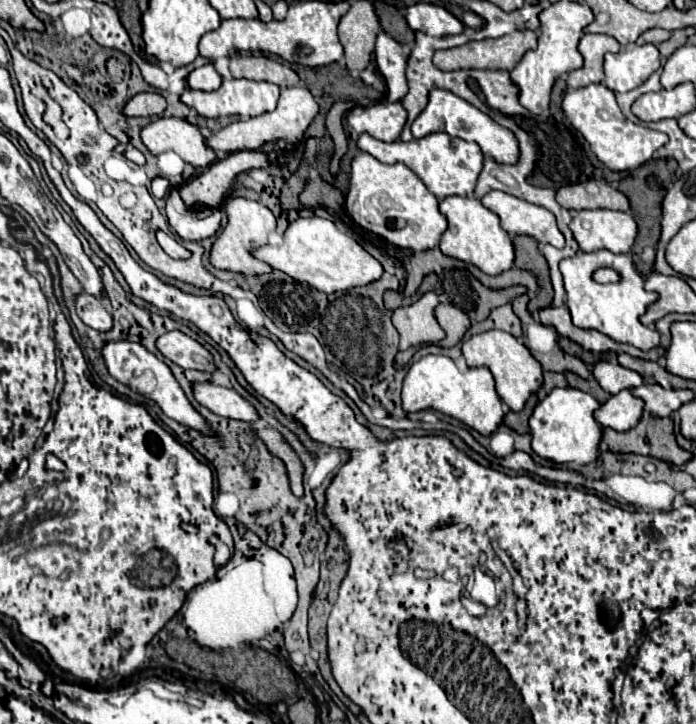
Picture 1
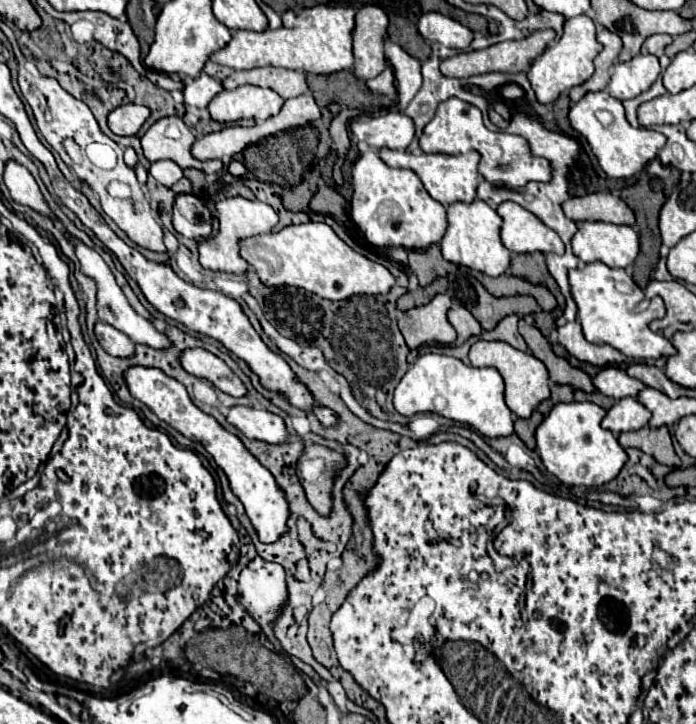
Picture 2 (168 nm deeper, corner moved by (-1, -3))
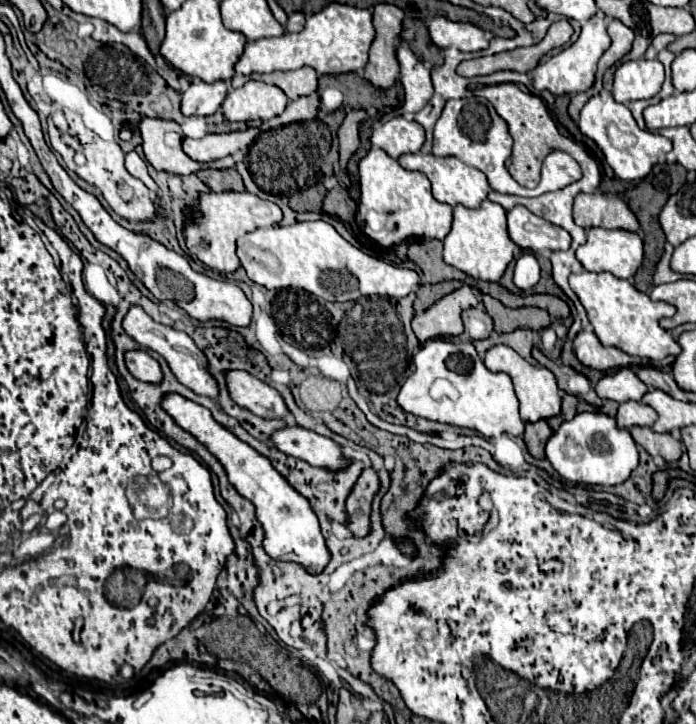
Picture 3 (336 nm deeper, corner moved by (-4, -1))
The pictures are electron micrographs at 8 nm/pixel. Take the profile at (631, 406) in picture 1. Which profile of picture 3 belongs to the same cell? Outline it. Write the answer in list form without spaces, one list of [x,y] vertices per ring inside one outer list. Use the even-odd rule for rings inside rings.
[[[626,401],[618,407],[616,415],[616,427],[618,429],[628,429],[634,425],[652,425],[656,421],[656,411],[640,401]]]

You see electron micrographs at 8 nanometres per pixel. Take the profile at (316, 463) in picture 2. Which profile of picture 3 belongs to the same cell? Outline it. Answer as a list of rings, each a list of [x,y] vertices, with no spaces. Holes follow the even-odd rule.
[[[364,467],[358,481],[350,489],[350,495],[346,497],[346,515],[348,515],[346,527],[356,537],[364,537],[370,531],[370,503],[378,487],[380,483],[376,471],[372,467]]]

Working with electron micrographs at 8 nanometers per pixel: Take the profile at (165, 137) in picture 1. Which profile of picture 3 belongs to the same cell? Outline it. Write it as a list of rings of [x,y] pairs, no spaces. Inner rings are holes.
[[[146,117],[140,121],[140,135],[144,141],[142,147],[144,147],[146,161],[158,171],[190,175],[190,173],[196,173],[206,167],[210,167],[210,169],[234,167],[232,157],[224,157],[220,161],[210,161],[208,165],[192,161],[182,151],[182,133],[180,133],[180,125],[176,121]]]

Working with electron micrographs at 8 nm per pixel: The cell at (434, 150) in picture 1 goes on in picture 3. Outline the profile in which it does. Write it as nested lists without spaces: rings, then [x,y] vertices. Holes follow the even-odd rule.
[[[406,153],[406,155],[398,157],[398,163],[408,171],[424,173],[432,183],[434,199],[440,201],[440,203],[448,203],[452,207],[460,203],[464,207],[478,209],[480,203],[486,199],[486,195],[490,191],[486,175],[480,169],[466,165],[456,157],[434,157],[434,155],[422,155],[422,153]]]

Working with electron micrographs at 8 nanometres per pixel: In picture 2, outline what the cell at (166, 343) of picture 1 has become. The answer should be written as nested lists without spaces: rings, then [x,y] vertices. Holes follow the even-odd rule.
[[[187,349],[181,357],[183,369],[195,377],[203,377],[211,381],[219,391],[233,395],[233,397],[245,397],[247,387],[243,381],[213,353],[205,349]]]

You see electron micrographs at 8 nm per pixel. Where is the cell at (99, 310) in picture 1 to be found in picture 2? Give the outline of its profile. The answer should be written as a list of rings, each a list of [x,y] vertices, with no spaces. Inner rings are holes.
[[[99,321],[95,325],[95,335],[97,335],[101,347],[109,355],[115,355],[115,357],[131,357],[131,355],[135,355],[135,343],[131,339],[127,339],[127,335],[123,335],[115,327]]]

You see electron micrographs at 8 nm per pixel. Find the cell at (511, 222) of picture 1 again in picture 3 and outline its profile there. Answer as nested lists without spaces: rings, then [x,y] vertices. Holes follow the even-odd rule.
[[[522,205],[508,211],[508,235],[520,249],[530,249],[534,253],[566,251],[572,241],[562,227],[548,223]]]

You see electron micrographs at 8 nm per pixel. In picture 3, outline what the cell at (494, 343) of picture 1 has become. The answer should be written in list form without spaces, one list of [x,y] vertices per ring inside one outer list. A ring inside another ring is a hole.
[[[494,345],[492,349],[488,349],[486,355],[484,355],[484,365],[490,371],[494,371],[494,373],[504,371],[504,373],[510,375],[510,379],[514,383],[516,397],[520,401],[520,417],[524,421],[532,421],[534,423],[538,419],[548,419],[548,417],[554,417],[554,415],[560,413],[562,397],[560,397],[560,389],[556,385],[556,377],[554,377],[554,373],[550,373],[550,369],[530,365],[526,359],[522,359],[508,345]]]

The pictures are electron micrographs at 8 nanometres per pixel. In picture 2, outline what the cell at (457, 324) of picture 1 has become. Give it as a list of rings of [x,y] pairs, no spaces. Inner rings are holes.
[[[455,303],[449,311],[449,323],[457,329],[457,341],[455,345],[463,345],[469,337],[473,335],[481,335],[481,325],[477,323],[477,319],[471,315],[471,311],[467,311],[461,303]]]

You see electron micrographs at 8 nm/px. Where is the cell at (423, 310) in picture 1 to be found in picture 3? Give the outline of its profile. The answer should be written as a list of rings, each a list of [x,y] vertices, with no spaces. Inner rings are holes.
[[[462,285],[460,289],[452,291],[450,295],[444,295],[440,301],[436,301],[424,313],[414,315],[412,329],[418,337],[418,341],[424,343],[434,337],[460,335],[464,331],[460,313],[468,307],[474,307],[476,303],[478,303],[478,297],[470,285]]]

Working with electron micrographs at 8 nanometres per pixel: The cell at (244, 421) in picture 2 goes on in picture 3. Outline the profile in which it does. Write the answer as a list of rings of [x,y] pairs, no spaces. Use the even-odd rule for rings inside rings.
[[[286,425],[282,429],[276,429],[270,435],[270,441],[278,451],[298,457],[316,467],[336,471],[346,465],[340,445],[336,445],[328,437],[322,437],[314,431],[298,427],[298,425]]]

